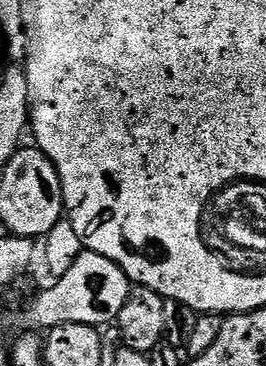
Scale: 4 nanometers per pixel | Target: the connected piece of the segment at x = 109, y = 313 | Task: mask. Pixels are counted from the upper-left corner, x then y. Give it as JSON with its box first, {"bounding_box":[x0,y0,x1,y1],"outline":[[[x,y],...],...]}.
{"bounding_box":[23,250,133,328],"outline":[[[83,250],[69,272],[54,279],[51,284],[48,290],[41,291],[28,304],[27,311],[23,314],[24,320],[31,325],[28,327],[50,328],[60,326],[62,322],[72,322],[103,328],[106,322],[114,323],[118,319],[121,308],[125,308],[125,300],[129,300],[133,285],[126,272],[113,260],[92,250]]]}

